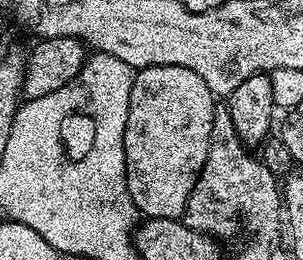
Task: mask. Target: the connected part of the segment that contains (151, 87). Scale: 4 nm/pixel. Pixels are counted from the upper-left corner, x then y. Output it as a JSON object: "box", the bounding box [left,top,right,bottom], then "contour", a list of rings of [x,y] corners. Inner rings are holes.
{"box":[124,65,217,218],"contour":[[[155,65],[154,67],[146,67],[145,69],[139,70],[139,72],[133,76],[132,90],[130,91],[130,107],[126,115],[126,131],[124,132],[124,162],[126,163],[126,171],[124,174],[126,175],[126,187],[130,191],[130,199],[134,199],[137,210],[139,210],[145,218],[183,218],[184,208],[190,199],[190,191],[194,187],[194,183],[206,163],[206,155],[208,154],[208,146],[210,145],[210,131],[214,123],[214,111],[216,107],[217,102],[214,100],[214,94],[210,91],[210,87],[206,87],[206,83],[202,83],[201,77],[194,75],[194,71],[190,71],[186,67]]]}

